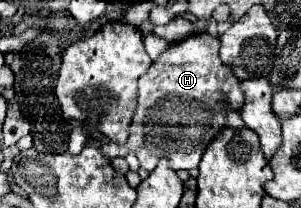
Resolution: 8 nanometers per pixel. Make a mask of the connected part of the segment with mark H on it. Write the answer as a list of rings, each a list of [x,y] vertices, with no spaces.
[[[208,32],[190,34],[180,44],[170,46],[140,80],[138,110],[132,118],[126,146],[112,141],[102,144],[103,155],[112,160],[134,152],[140,160],[140,168],[148,172],[156,168],[158,158],[168,158],[174,170],[198,168],[206,144],[226,126],[222,102],[228,102],[234,110],[244,104],[244,94],[238,88],[240,80],[232,74],[232,68],[222,64],[218,48],[220,40]]]

